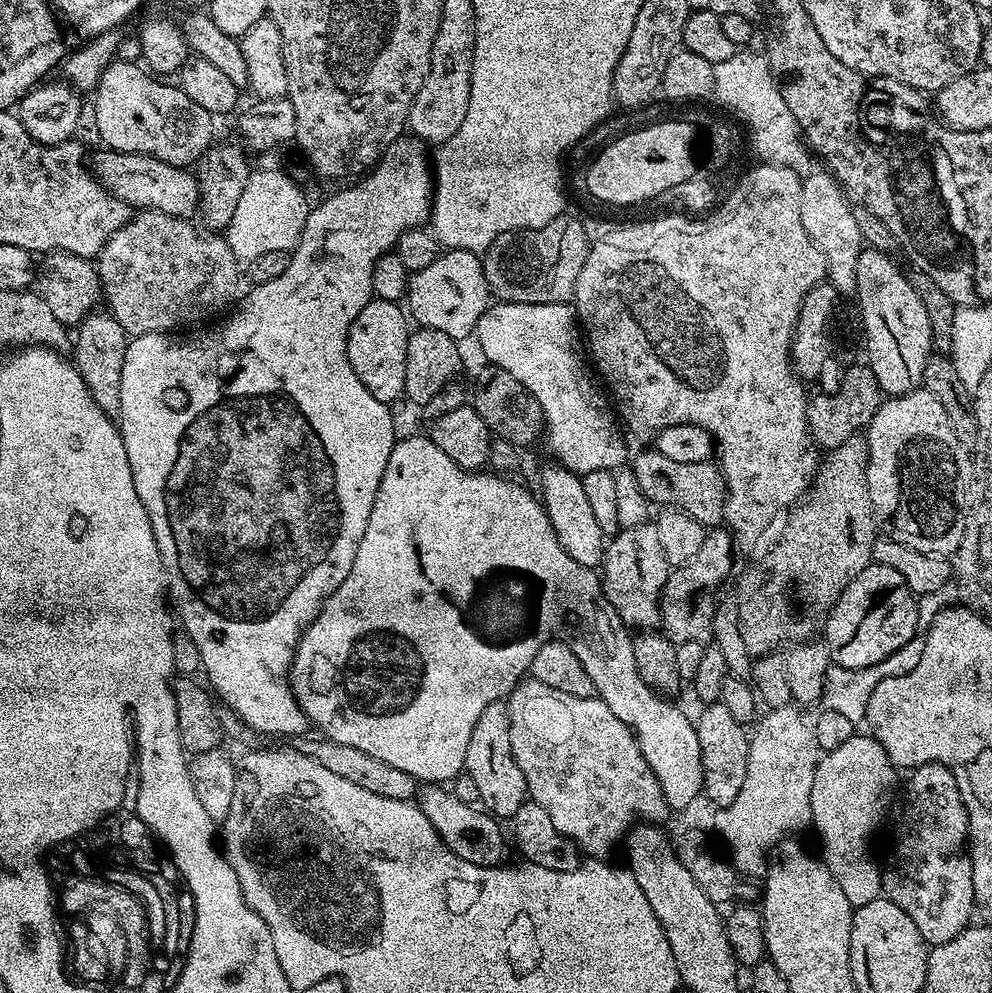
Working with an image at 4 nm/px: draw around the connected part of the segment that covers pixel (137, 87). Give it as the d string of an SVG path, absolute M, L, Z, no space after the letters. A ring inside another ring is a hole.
M116 60L105 70L100 84L94 89L96 96L96 132L100 135L101 145L114 152L137 152L143 156L153 156L162 162L170 162L179 168L195 165L213 143L213 113L202 110L175 83L165 82L145 70L139 63L131 64Z

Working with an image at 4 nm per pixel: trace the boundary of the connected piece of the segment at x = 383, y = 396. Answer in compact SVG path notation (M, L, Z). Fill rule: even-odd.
M371 299L354 318L348 331L346 350L358 382L378 398L378 402L391 406L404 396L406 382L406 346L410 335L409 317L405 309L394 300Z

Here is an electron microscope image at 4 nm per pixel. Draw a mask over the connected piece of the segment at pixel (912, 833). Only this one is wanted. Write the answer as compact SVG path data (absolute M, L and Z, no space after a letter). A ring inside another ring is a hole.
M925 762L907 773L904 809L892 832L888 857L882 860L880 887L894 906L910 914L929 946L950 942L973 923L976 908L972 857L968 849L968 815L954 774L944 764Z

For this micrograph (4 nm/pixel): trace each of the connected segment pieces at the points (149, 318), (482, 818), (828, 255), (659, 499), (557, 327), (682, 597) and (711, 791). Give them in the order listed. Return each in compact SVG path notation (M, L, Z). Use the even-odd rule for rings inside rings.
M140 210L126 227L108 239L100 251L98 271L103 303L129 337L184 330L180 328L210 319L215 312L222 311L228 303L231 305L237 299L236 287L240 284L242 268L234 258L227 239L220 234L209 234L193 224L182 216Z
M425 783L419 789L418 807L422 814L426 814L426 818L430 818L430 826L438 830L448 849L458 854L458 858L466 858L466 862L481 864L487 868L505 863L504 855L508 848L504 845L504 836L500 833L501 821L497 817L479 807L459 801L452 791L439 784Z
M814 170L811 175L803 177L801 184L799 210L802 213L802 224L811 241L827 260L827 279L839 295L853 295L857 284L857 258L863 251L864 243L851 203L835 177L827 171Z
M649 450L649 452L640 452L636 456L636 461L634 461L634 460L635 460L635 456L630 464L632 473L634 474L634 478L638 482L638 486L642 490L642 494L653 505L664 504L664 505L660 505L660 506L667 506L669 509L672 509L672 510L679 510L682 512L686 512L686 513L688 513L689 516L692 517L693 520L696 520L699 524L702 524L705 526L716 526L716 525L719 525L721 523L721 521L723 521L723 519L724 519L724 503L726 502L726 498L728 497L728 487L726 486L726 482L724 481L724 473L720 471L719 463L713 462L712 460L707 460L706 462L673 462L672 459L665 458L662 455L662 453L657 452L655 450Z
M496 302L484 311L480 321L476 323L474 336L475 339L480 339L480 348L488 359L485 361L514 374L514 378L518 378L518 382L522 382L525 390L538 402L544 415L542 440L548 443L548 448L552 451L551 459L555 463L577 474L603 468L615 470L629 459L628 452L624 449L624 440L620 437L611 414L604 409L603 398L592 385L593 373L586 360L584 365L584 360L580 357L582 344L581 341L580 344L576 341L576 332L578 336L578 317L571 303L532 305Z
M712 530L707 533L702 542L702 547L698 549L698 554L694 554L694 558L690 558L690 562L673 567L668 574L668 581L660 595L660 623L665 636L678 645L682 642L698 642L707 645L713 639L712 623L714 622L714 606L716 605L716 596L696 596L699 592L708 592L711 588L719 589L724 579L732 572L732 540L734 536L731 531L716 532L720 530Z
M719 702L715 704L706 704L699 709L700 717L695 717L696 733L698 734L698 750L702 758L702 778L704 786L703 795L708 795L708 800L712 804L716 804L717 809L726 807L730 802L734 802L734 798L738 798L738 790L742 790L742 782L746 782L746 766L748 765L748 742L750 732L745 725L738 722L738 718L734 718L734 714L730 714L730 710L726 710L726 706Z

